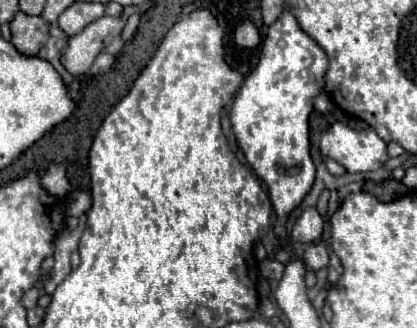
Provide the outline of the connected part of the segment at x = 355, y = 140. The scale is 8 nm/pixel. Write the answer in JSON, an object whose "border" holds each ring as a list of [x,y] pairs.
{"border":[[[335,123],[321,137],[321,155],[335,159],[349,173],[375,171],[387,159],[387,143],[373,131],[353,131],[345,123]]]}

